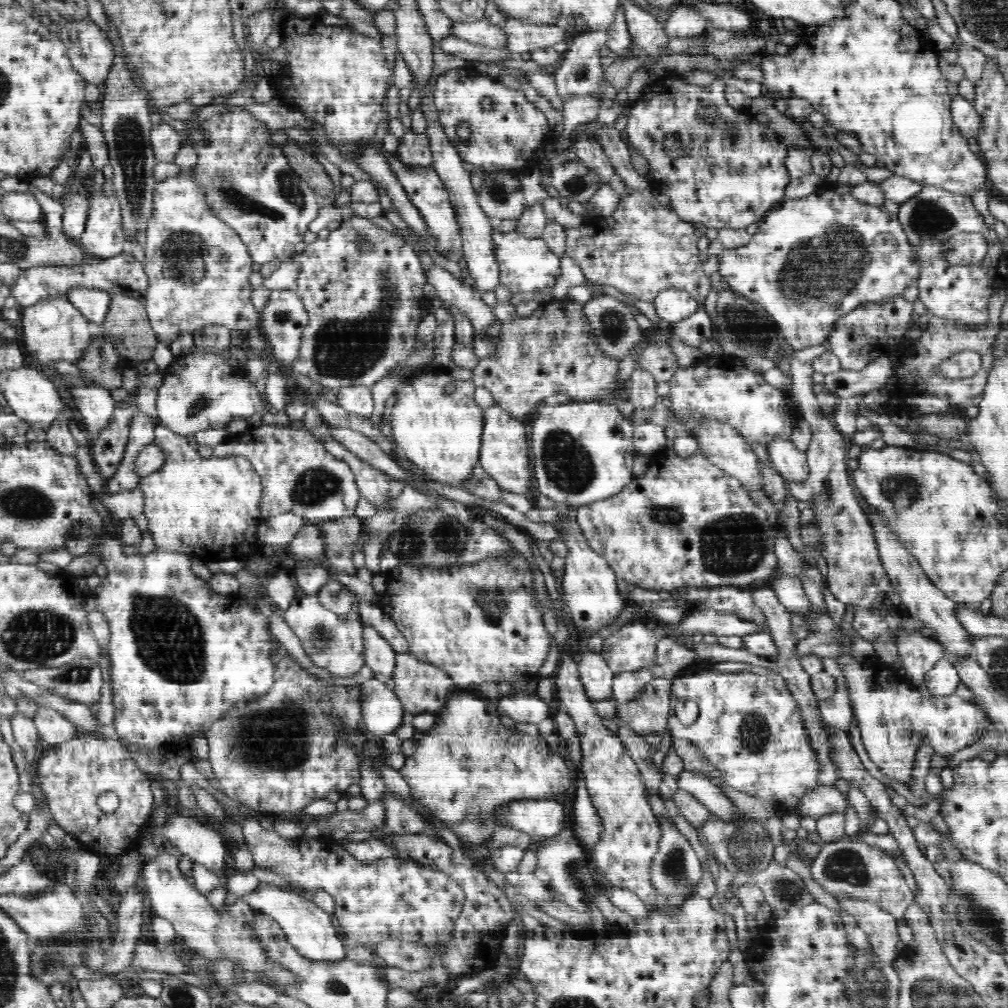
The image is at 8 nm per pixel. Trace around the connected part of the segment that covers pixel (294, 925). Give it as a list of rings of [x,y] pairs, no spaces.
[[[262,882],[254,892],[243,896],[243,899],[252,904],[254,908],[260,909],[260,912],[274,918],[275,922],[282,927],[288,942],[298,949],[300,955],[313,961],[330,963],[346,958],[342,938],[337,933],[336,926],[332,924],[331,916],[312,902],[311,898],[300,897],[274,884]]]

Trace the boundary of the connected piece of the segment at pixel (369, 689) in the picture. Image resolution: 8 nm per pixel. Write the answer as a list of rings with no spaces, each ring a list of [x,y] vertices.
[[[364,678],[362,684],[357,684],[362,705],[362,730],[368,736],[382,739],[388,734],[394,734],[396,728],[403,724],[402,716],[405,712],[402,701],[387,683],[376,679]]]

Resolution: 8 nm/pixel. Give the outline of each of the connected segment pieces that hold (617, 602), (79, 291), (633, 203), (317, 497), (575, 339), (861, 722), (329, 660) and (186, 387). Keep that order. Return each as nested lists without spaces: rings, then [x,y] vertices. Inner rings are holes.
[[[565,506],[556,521],[556,528],[560,531],[560,536],[567,548],[567,555],[564,557],[564,575],[562,576],[562,601],[564,606],[568,606],[572,622],[580,628],[604,628],[610,622],[616,620],[618,612],[626,608],[626,600],[620,598],[618,594],[617,578],[612,567],[598,552],[587,543],[586,537],[582,534],[578,524],[577,507]]]
[[[72,285],[66,294],[93,327],[102,327],[108,308],[110,308],[111,295],[109,292],[88,287],[88,285]]]
[[[651,190],[628,194],[620,200],[612,218],[590,218],[584,226],[566,228],[566,256],[574,259],[582,269],[584,277],[595,284],[610,284],[629,297],[636,297],[642,302],[653,302],[656,295],[665,288],[685,289],[703,308],[706,296],[710,294],[709,277],[703,272],[700,251],[698,251],[698,229],[681,219],[671,209],[664,208],[651,194]]]
[[[265,424],[248,428],[237,437],[230,437],[213,448],[213,456],[245,456],[253,464],[263,486],[259,501],[259,514],[266,518],[291,512],[303,516],[306,523],[321,522],[354,516],[361,494],[350,465],[325,451],[324,443],[318,440],[311,430],[292,431],[289,427],[277,424]]]
[[[565,298],[565,299],[550,299],[544,303],[541,303],[540,306],[535,310],[529,317],[518,317],[514,318],[510,324],[502,323],[500,329],[500,336],[498,340],[498,346],[496,348],[496,352],[490,357],[481,358],[475,365],[474,368],[469,370],[469,374],[471,375],[471,381],[480,388],[480,386],[484,386],[486,390],[489,390],[495,400],[497,406],[500,406],[502,409],[510,412],[512,416],[523,420],[525,416],[528,416],[536,411],[544,403],[544,400],[548,398],[548,396],[552,396],[553,394],[566,394],[570,396],[573,401],[589,401],[596,402],[602,405],[610,405],[612,407],[616,407],[616,409],[620,409],[620,407],[631,401],[630,400],[630,382],[625,385],[620,385],[620,383],[616,383],[616,376],[618,376],[618,370],[620,370],[620,363],[614,358],[603,358],[601,352],[598,350],[597,344],[594,342],[593,336],[591,336],[591,330],[588,330],[586,318],[583,316],[583,304],[575,301],[574,299]]]
[[[840,634],[840,643],[844,646],[842,646],[842,654],[836,663],[844,674],[847,695],[854,718],[856,718],[858,728],[860,728],[862,744],[870,760],[886,776],[903,784],[909,784],[912,780],[915,757],[923,741],[929,742],[935,754],[948,757],[958,750],[963,750],[966,746],[978,742],[988,732],[986,728],[991,724],[990,717],[986,711],[981,711],[976,704],[964,701],[956,696],[956,693],[941,697],[922,696],[918,691],[912,691],[911,686],[906,683],[905,674],[899,670],[893,670],[890,666],[881,666],[877,655],[865,657],[863,662],[858,662],[856,658],[850,656],[849,636]]]
[[[299,595],[288,608],[281,612],[288,626],[300,639],[302,650],[312,660],[312,664],[327,670],[333,677],[352,677],[365,665],[363,640],[365,625],[361,620],[359,606],[355,602],[351,612],[338,614],[321,604],[316,595]]]
[[[194,352],[188,358],[176,358],[164,371],[162,385],[157,389],[157,417],[160,424],[182,436],[192,436],[200,429],[226,428],[234,418],[248,418],[258,410],[268,410],[256,388],[240,374],[234,374],[238,370],[226,364],[222,354]]]

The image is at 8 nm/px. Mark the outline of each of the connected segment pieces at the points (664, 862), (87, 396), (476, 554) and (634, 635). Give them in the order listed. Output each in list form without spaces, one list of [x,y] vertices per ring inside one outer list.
[[[659,817],[661,839],[659,840],[658,852],[654,854],[652,866],[650,866],[650,877],[659,894],[665,897],[682,895],[684,898],[692,898],[697,892],[697,884],[701,881],[702,867],[700,860],[688,843],[684,835],[681,835],[674,823]]]
[[[83,385],[71,390],[76,410],[82,415],[87,431],[98,436],[112,420],[117,403],[112,400],[110,391],[100,385]]]
[[[475,517],[472,522],[472,530],[468,533],[466,548],[458,556],[458,562],[471,564],[486,557],[497,557],[506,553],[511,555],[513,553],[511,548],[510,542],[504,540],[496,531]]]
[[[639,614],[630,624],[605,637],[600,655],[615,676],[650,669],[656,665],[658,640],[666,637],[662,628],[661,624],[648,628]]]

